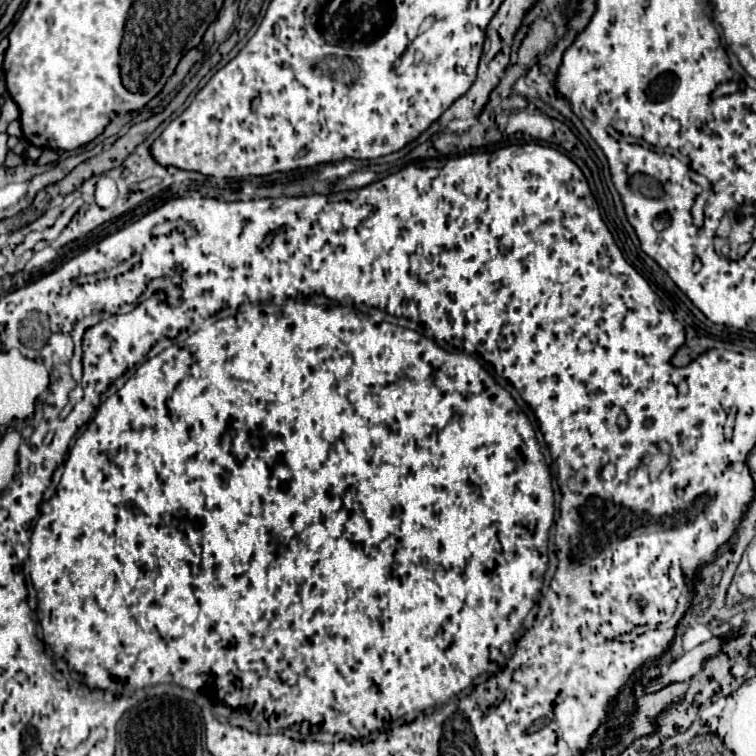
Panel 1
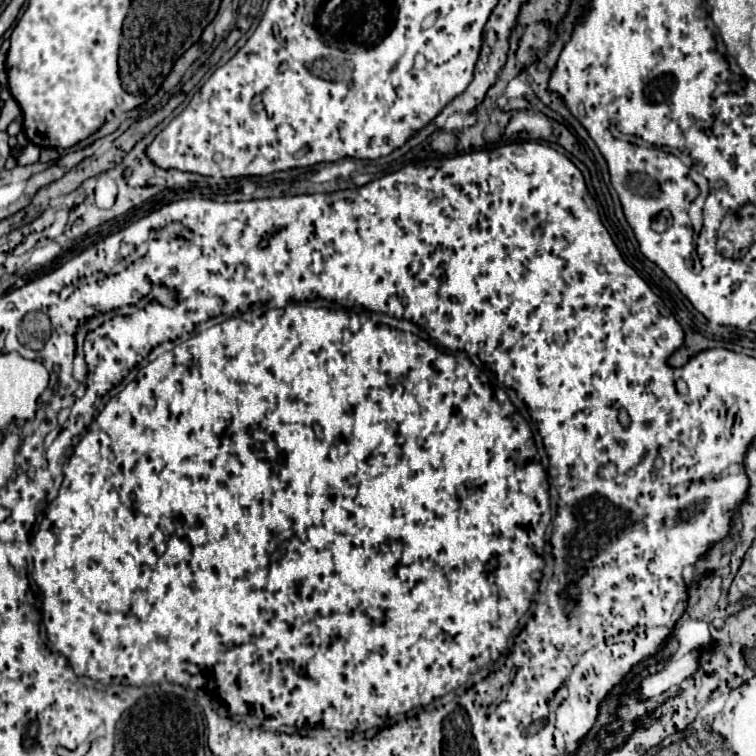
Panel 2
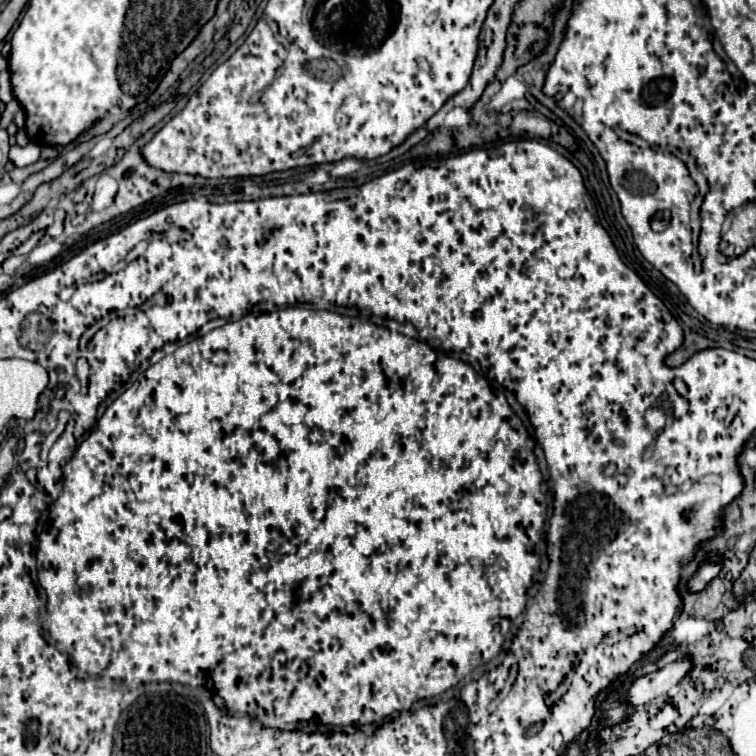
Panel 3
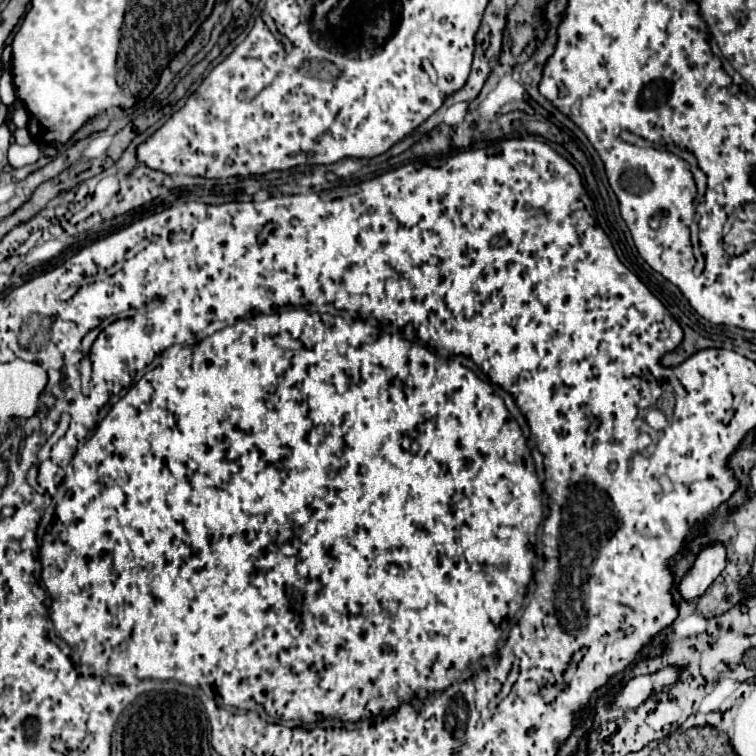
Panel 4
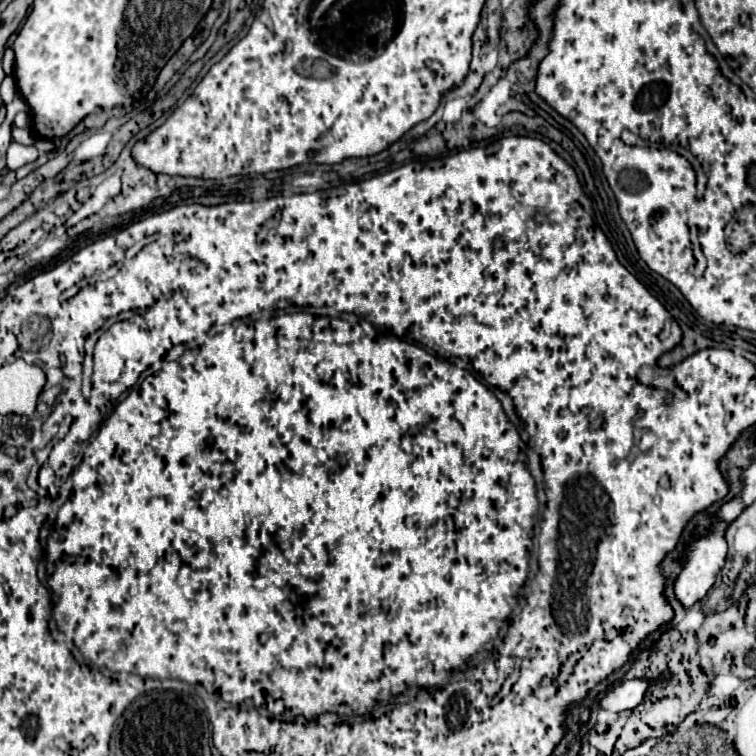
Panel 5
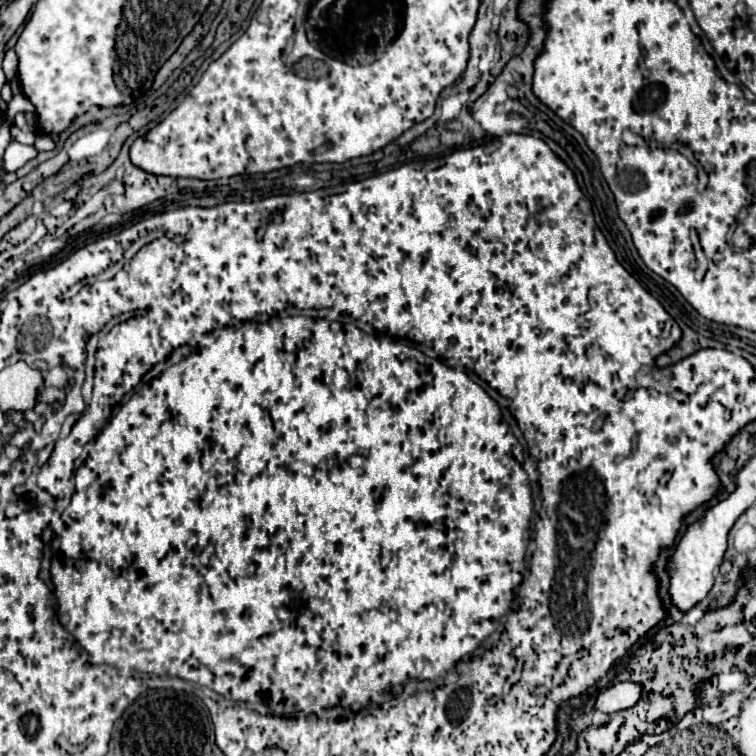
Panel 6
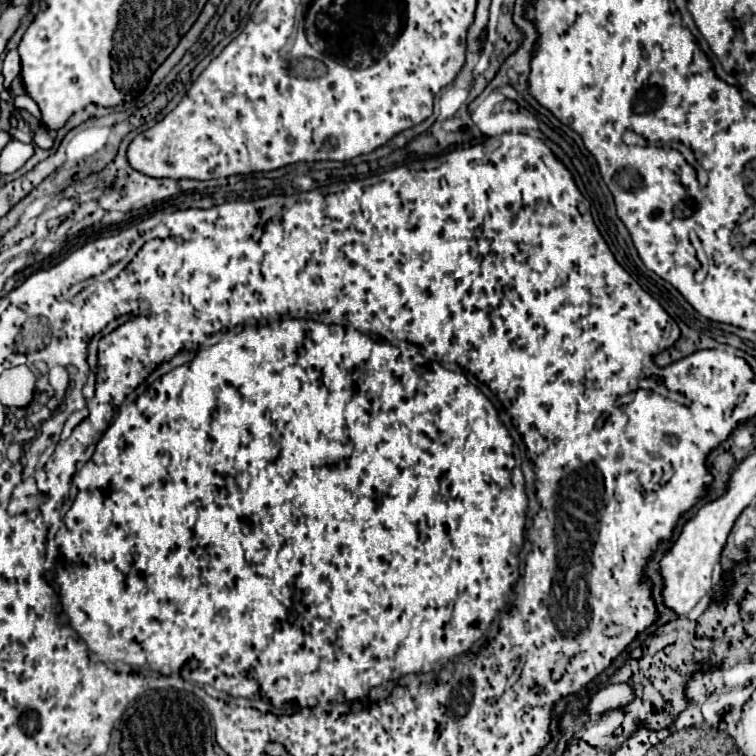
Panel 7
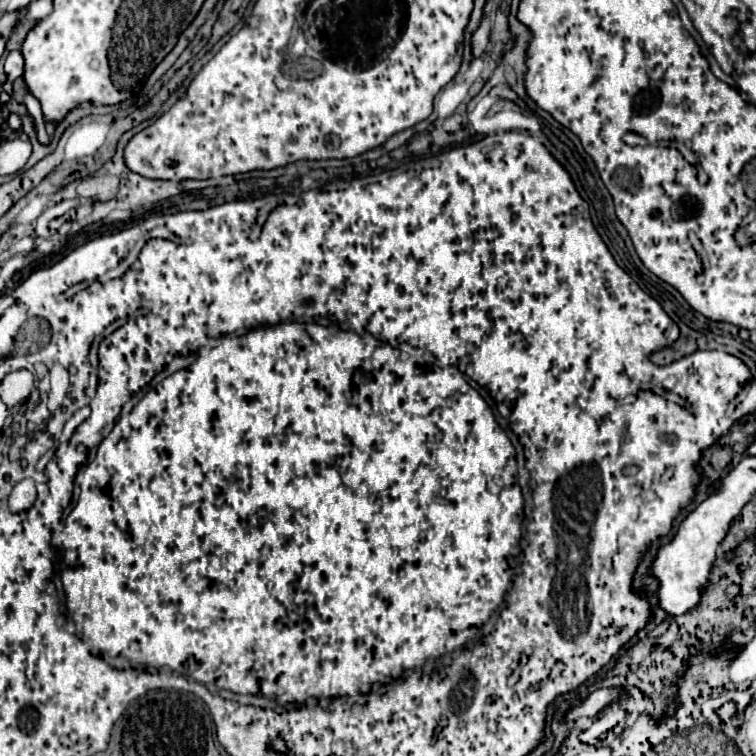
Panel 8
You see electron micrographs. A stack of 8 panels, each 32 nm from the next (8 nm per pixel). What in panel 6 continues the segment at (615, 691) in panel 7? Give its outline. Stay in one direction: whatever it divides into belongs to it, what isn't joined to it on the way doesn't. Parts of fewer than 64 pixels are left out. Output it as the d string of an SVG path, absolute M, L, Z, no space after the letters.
M616 682L610 688L602 690L596 698L596 710L602 712L620 712L632 708L642 694L642 684L636 682Z

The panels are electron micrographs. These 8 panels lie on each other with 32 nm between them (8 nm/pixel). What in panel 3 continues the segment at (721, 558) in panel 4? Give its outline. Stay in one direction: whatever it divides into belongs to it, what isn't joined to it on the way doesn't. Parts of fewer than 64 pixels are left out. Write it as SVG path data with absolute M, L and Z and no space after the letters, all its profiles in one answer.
M706 562L706 564L702 564L700 570L692 576L692 580L686 584L686 592L700 592L700 590L704 590L704 586L706 586L712 578L718 576L720 568L722 568L720 562L714 562L714 564Z

